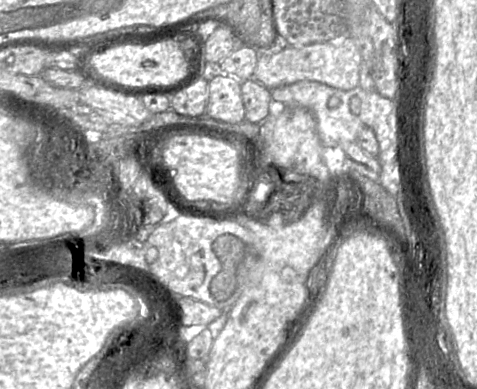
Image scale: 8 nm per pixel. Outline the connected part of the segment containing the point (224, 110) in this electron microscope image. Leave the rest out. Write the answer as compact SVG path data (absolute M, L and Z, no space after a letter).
M220 73L209 81L209 97L206 114L226 124L239 124L245 120L245 108L241 94L241 81L234 76Z

